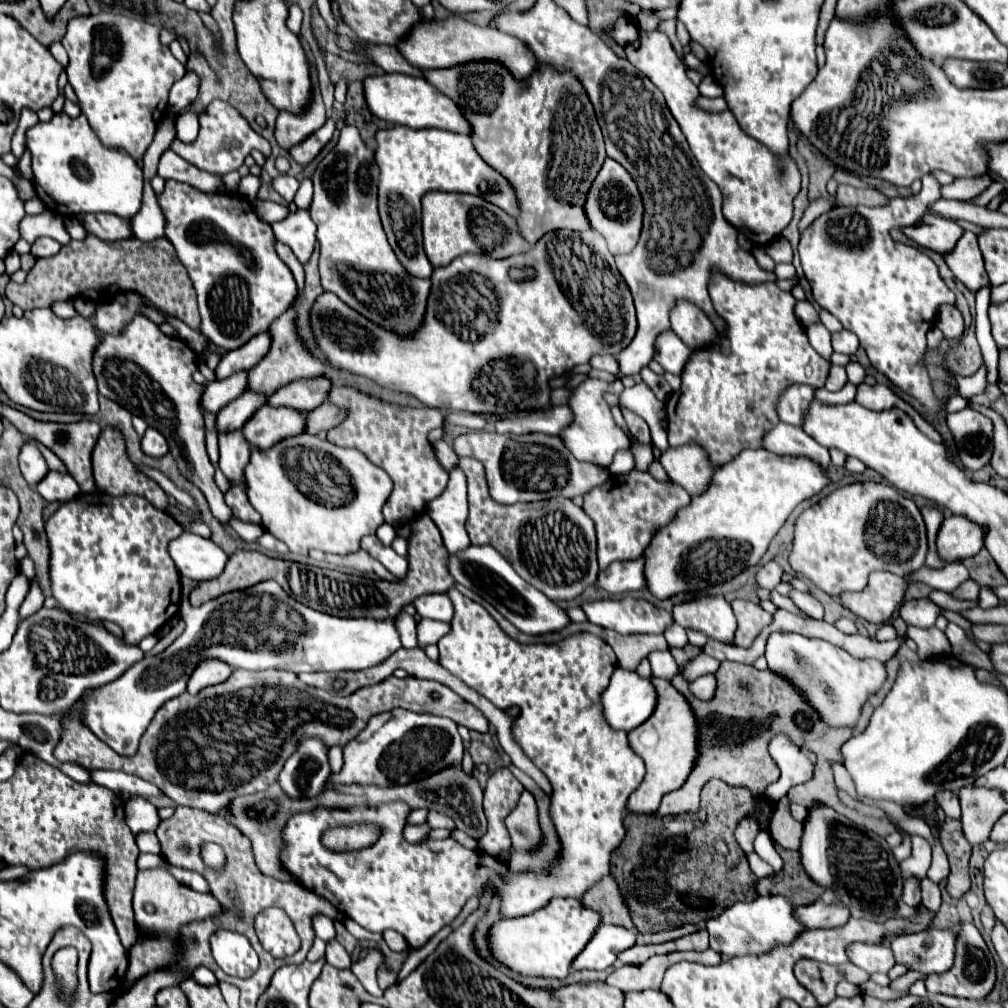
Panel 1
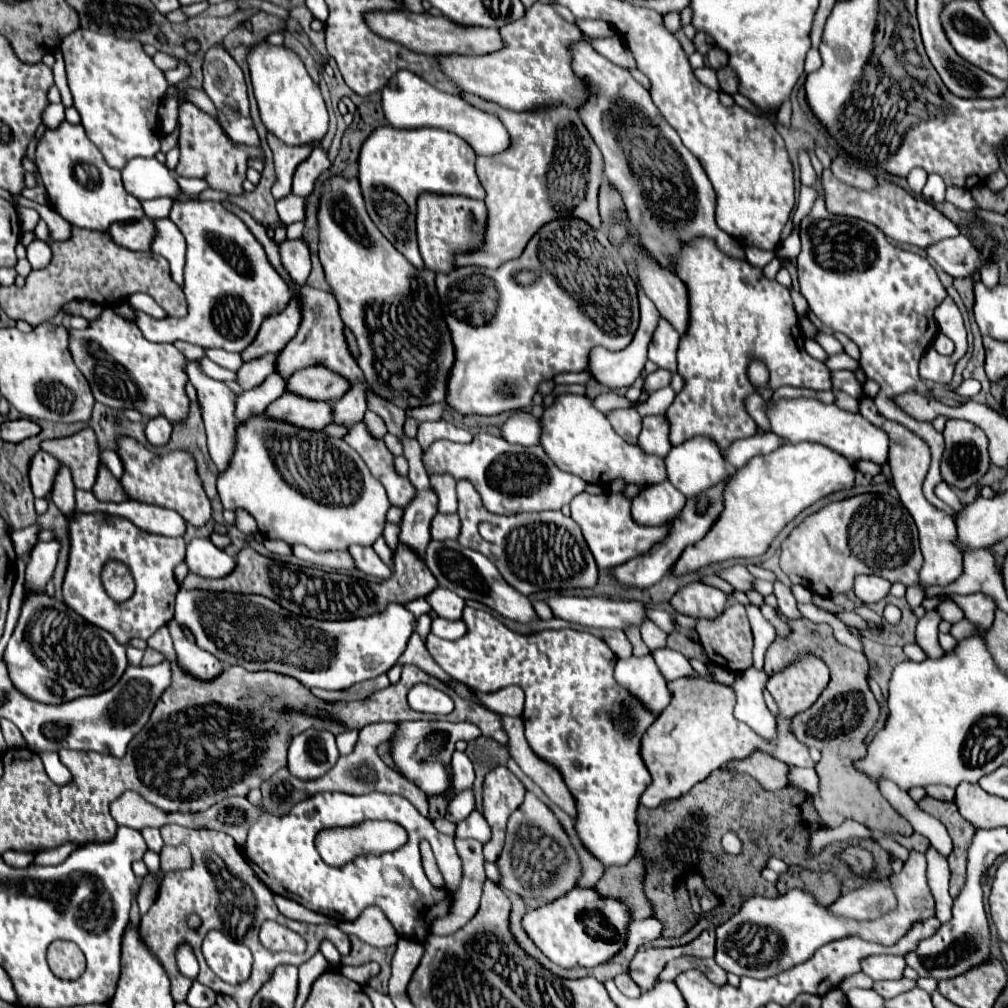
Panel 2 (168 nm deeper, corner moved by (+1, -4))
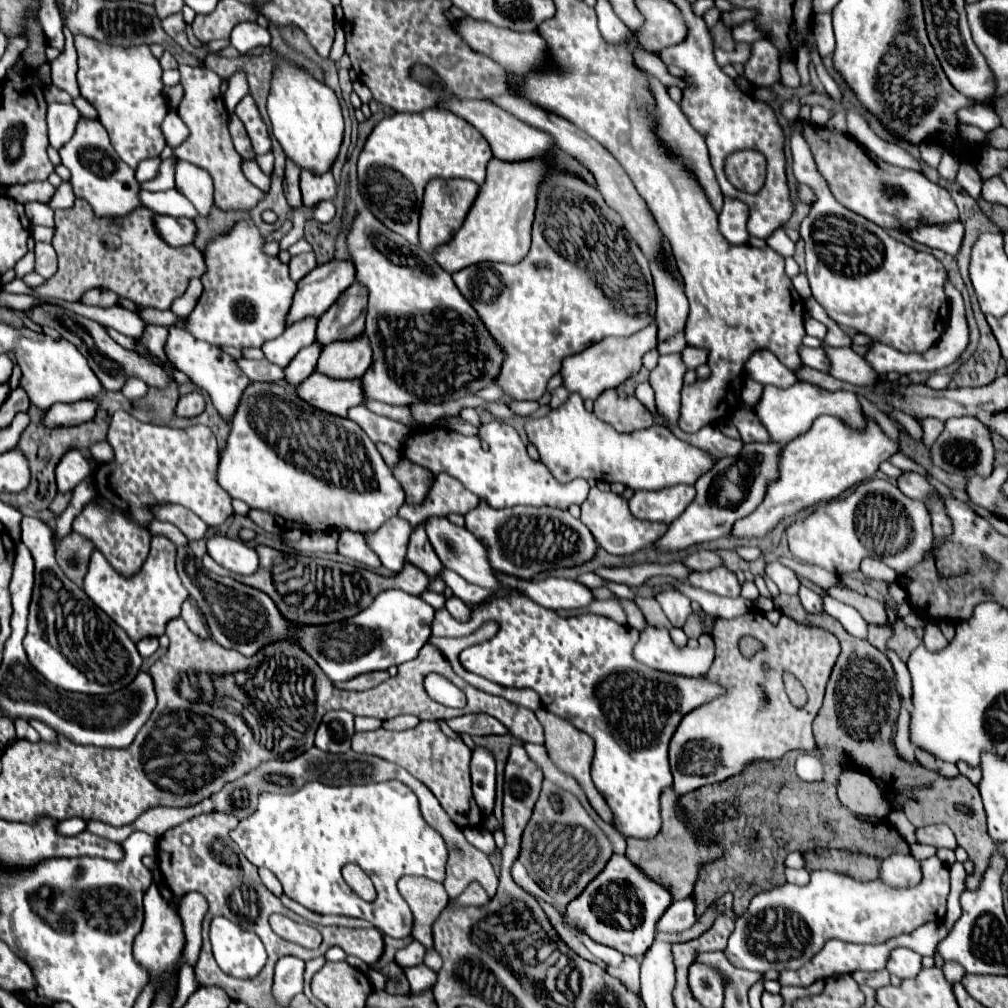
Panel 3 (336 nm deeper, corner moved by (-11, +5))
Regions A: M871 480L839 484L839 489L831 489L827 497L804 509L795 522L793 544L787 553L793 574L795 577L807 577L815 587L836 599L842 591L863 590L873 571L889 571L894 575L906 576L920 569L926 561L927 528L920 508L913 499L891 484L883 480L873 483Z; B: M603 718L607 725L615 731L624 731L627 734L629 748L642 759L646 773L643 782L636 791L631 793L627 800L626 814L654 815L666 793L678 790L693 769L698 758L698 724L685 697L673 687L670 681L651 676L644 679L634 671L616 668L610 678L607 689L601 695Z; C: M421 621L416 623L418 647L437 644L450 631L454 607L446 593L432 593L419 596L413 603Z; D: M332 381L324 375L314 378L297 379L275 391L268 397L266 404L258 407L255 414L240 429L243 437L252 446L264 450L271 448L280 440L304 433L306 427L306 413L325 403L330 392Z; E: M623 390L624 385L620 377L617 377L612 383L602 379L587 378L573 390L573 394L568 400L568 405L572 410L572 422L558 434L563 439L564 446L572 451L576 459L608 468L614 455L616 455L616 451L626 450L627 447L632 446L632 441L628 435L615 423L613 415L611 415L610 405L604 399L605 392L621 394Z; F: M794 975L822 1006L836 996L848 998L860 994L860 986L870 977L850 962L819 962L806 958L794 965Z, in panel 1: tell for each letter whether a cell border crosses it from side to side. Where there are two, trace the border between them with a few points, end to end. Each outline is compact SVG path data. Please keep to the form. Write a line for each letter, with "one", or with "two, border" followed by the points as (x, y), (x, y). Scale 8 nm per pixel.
A: one
B: two, border (650, 678), (649, 680), (657, 695), (655, 706), (649, 716), (628, 734)
C: two, border (421, 618), (435, 620), (449, 623)
D: two, border (265, 404), (286, 406), (305, 414)
E: one
F: two, border (859, 986), (844, 979), (835, 987), (836, 995)

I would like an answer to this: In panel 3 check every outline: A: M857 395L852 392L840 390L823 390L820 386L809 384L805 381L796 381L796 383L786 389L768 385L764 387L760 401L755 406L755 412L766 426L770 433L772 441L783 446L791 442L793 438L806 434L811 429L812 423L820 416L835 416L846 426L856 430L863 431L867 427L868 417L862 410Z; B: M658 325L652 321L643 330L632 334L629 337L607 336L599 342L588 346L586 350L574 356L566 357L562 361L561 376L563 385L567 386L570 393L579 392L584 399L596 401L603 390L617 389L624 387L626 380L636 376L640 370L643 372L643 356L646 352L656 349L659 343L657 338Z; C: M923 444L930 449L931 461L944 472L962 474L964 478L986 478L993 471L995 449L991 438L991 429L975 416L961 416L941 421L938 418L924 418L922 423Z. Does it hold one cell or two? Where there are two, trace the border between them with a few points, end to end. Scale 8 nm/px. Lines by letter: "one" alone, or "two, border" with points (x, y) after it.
A: one
B: one
C: two, border (945, 422), (943, 430), (930, 445), (930, 448)

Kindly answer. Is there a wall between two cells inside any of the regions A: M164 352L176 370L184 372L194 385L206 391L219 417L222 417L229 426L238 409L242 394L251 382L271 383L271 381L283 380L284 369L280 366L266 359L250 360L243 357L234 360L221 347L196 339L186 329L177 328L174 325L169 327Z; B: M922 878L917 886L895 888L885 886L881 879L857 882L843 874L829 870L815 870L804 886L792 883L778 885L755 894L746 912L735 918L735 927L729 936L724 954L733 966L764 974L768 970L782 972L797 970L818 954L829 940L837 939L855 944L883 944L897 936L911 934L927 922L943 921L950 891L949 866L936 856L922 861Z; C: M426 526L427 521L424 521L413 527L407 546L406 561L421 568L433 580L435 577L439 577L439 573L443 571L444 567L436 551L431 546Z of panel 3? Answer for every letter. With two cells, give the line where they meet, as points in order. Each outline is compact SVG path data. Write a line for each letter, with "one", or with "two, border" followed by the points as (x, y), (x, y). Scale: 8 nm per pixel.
A: two, border (235, 360), (234, 363), (237, 367), (251, 381)
B: one
C: one

